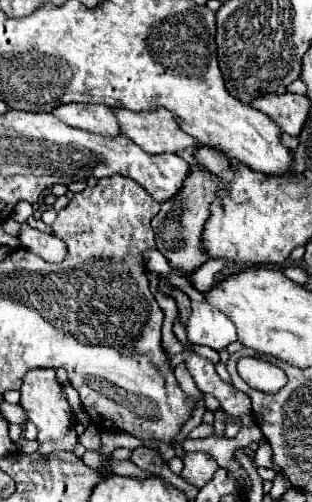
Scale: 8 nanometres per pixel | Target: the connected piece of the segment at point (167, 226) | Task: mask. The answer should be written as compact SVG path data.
M193 165L181 191L161 205L161 211L151 221L151 227L155 231L157 249L167 257L169 265L193 273L193 269L199 269L205 263L205 255L201 249L201 233L207 217L211 215L211 205L221 197L225 189L227 183L221 177L209 173L209 169L203 169L201 165Z

